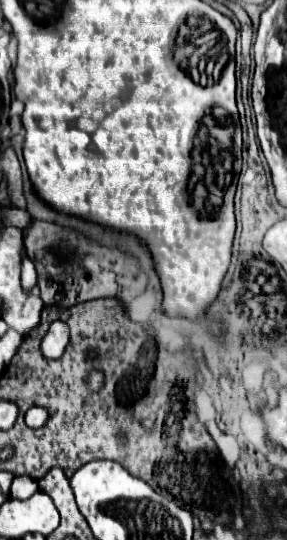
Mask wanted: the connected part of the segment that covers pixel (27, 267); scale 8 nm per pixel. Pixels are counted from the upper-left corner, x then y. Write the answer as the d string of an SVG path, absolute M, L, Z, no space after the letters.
M28 255L22 259L22 285L24 289L30 289L36 285L36 267Z

